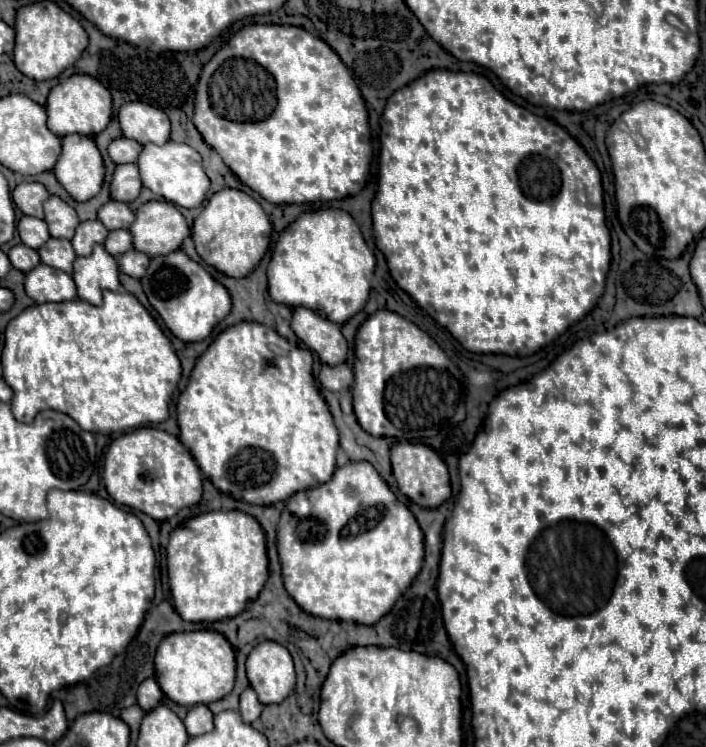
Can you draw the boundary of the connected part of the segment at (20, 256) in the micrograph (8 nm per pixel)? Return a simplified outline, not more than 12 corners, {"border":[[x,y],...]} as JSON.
{"border":[[14,246],[8,252],[10,264],[28,272],[40,264],[36,250]]}

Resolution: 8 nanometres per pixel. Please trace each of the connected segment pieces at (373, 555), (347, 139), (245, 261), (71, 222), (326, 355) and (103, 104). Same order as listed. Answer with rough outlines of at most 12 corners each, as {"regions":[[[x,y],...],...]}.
{"regions":[[[368,462],[278,522],[306,614],[374,626],[424,560],[414,514]],[[254,24],[192,120],[272,204],[366,184],[366,104],[304,28]],[[232,188],[196,216],[198,256],[244,278],[270,246],[262,206]],[[58,196],[44,204],[52,238],[74,236],[80,224],[74,208]],[[294,308],[292,330],[322,364],[346,360],[338,324]],[[74,74],[50,90],[48,128],[96,136],[112,98],[96,78]]]}

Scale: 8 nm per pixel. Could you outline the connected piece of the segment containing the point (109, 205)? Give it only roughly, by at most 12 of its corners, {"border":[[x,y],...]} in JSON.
{"border":[[106,202],[98,220],[108,230],[128,228],[134,214],[124,202]]}

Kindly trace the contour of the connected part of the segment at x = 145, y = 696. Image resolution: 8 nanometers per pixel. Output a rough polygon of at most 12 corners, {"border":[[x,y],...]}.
{"border":[[154,678],[138,688],[138,706],[154,710],[162,700],[162,690]]}

